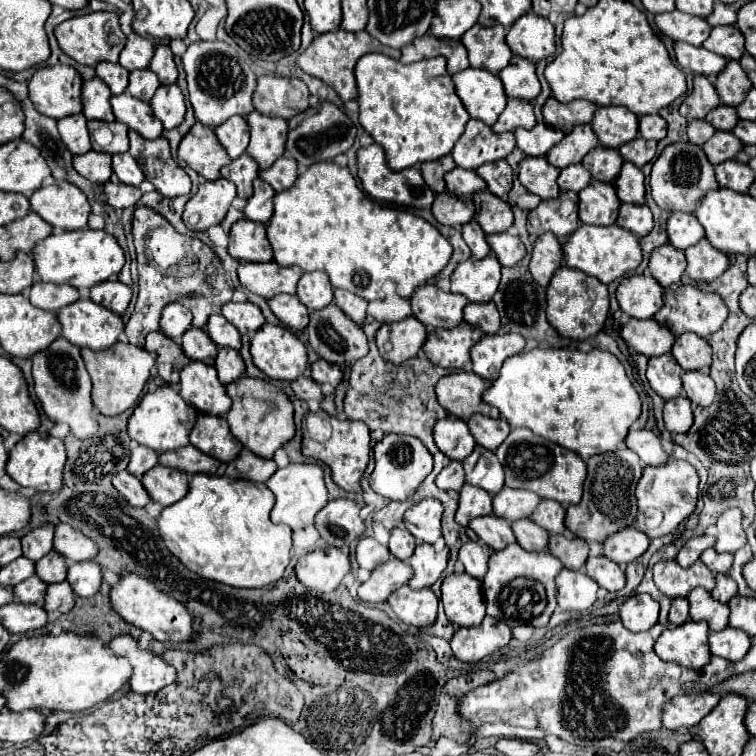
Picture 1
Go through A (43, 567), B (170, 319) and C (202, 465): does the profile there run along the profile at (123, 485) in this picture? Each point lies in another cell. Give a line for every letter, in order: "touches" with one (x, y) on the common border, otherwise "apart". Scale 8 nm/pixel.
A: apart
B: apart
C: apart

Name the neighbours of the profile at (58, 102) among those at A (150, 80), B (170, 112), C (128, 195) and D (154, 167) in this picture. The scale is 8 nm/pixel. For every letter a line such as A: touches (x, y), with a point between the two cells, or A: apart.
A: apart
B: apart
C: apart
D: apart

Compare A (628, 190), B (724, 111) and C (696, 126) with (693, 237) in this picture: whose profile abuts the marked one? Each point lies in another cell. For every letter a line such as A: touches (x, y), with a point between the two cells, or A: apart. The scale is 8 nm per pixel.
A: apart
B: apart
C: apart

